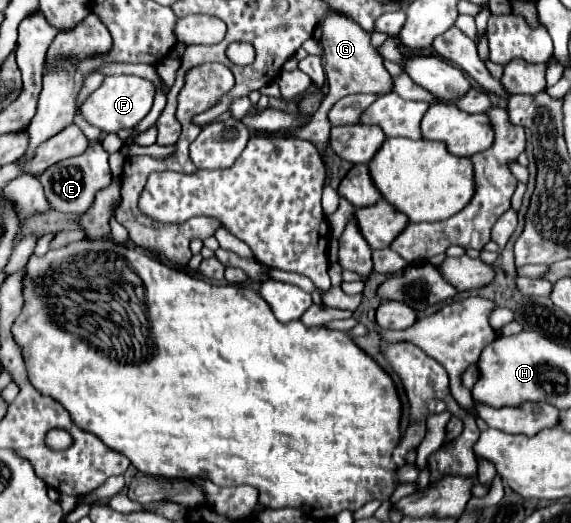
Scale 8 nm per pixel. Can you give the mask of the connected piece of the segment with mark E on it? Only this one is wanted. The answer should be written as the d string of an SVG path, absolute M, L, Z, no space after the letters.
M95 142L83 154L61 160L43 174L39 174L39 182L45 188L45 196L51 204L51 210L65 214L81 214L83 210L87 210L95 198L95 192L101 190L103 186L109 186L111 182L111 170L107 158L109 154L103 150L103 146Z

